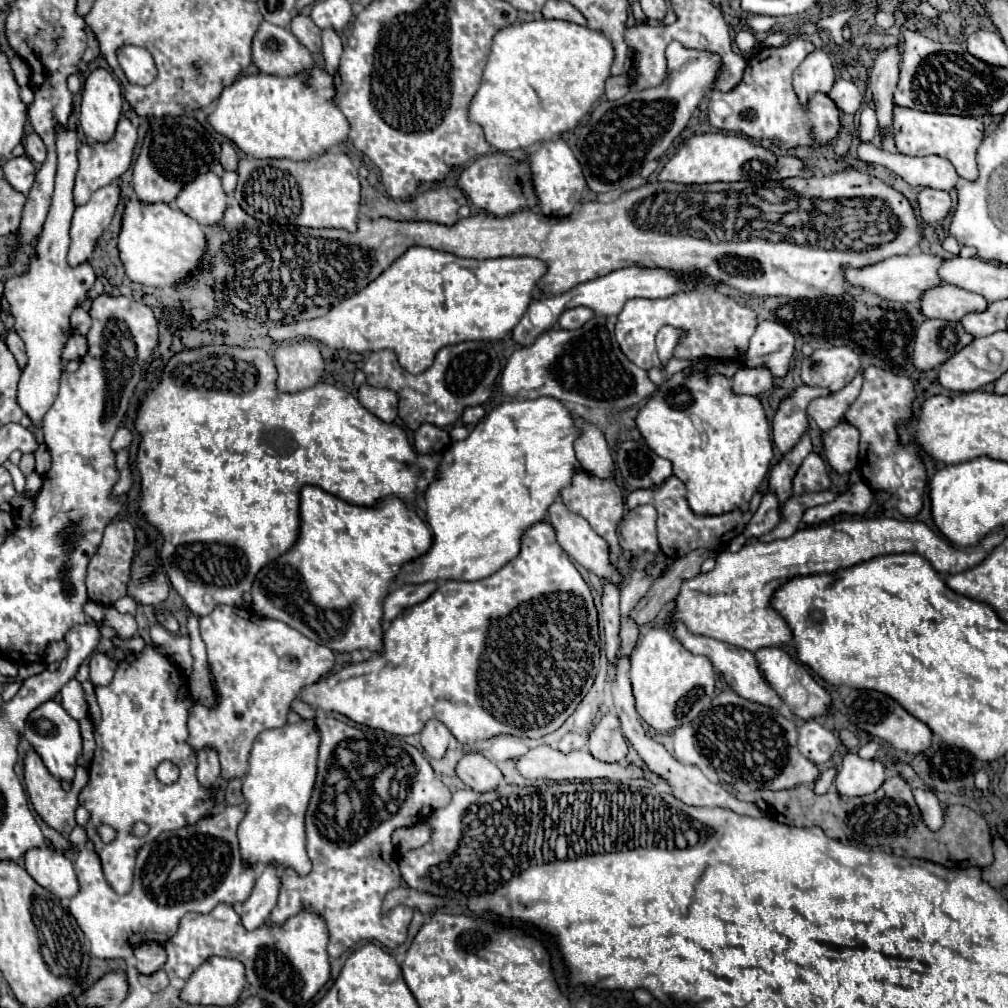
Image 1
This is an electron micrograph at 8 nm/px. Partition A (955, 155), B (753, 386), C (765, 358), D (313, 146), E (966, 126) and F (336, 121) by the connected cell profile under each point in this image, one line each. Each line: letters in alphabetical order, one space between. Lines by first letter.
A E
B
C
D F

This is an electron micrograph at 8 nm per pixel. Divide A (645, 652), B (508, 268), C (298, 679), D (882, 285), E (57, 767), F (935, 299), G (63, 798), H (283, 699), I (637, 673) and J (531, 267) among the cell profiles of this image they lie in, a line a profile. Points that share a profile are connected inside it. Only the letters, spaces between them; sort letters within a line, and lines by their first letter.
A I
B J
C H
D
E
F
G

